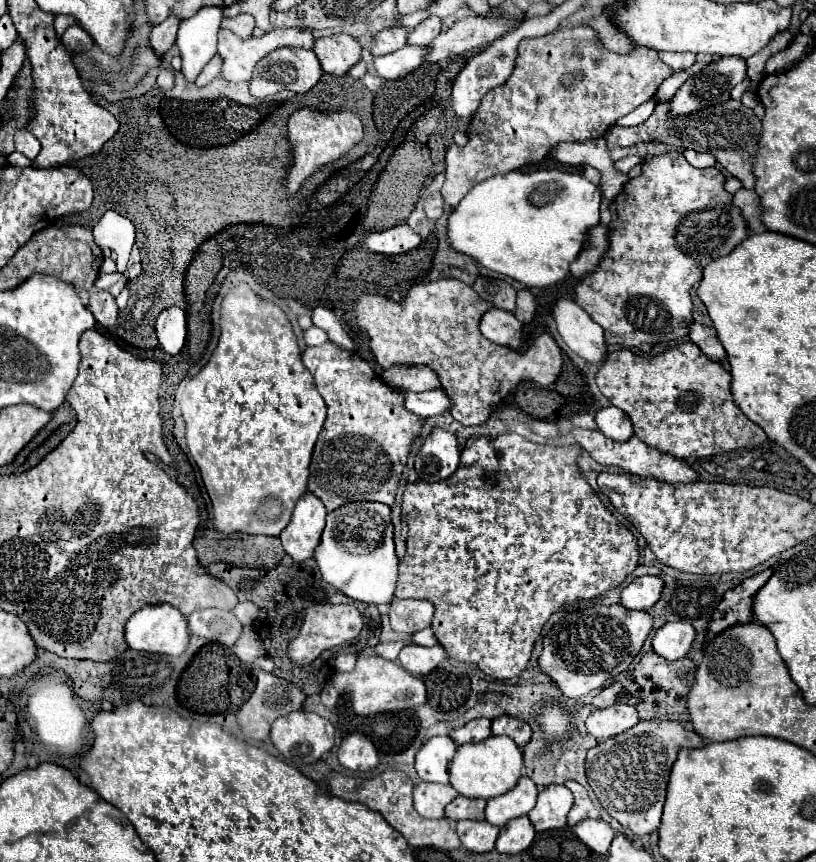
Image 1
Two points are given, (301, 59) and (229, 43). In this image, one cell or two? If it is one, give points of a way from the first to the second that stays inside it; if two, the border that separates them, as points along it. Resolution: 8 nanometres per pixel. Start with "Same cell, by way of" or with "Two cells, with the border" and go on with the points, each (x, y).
Two cells, with the border (249, 81), (256, 64), (266, 54), (272, 53), (272, 50), (280, 49), (282, 46), (297, 46), (306, 50), (313, 50)

